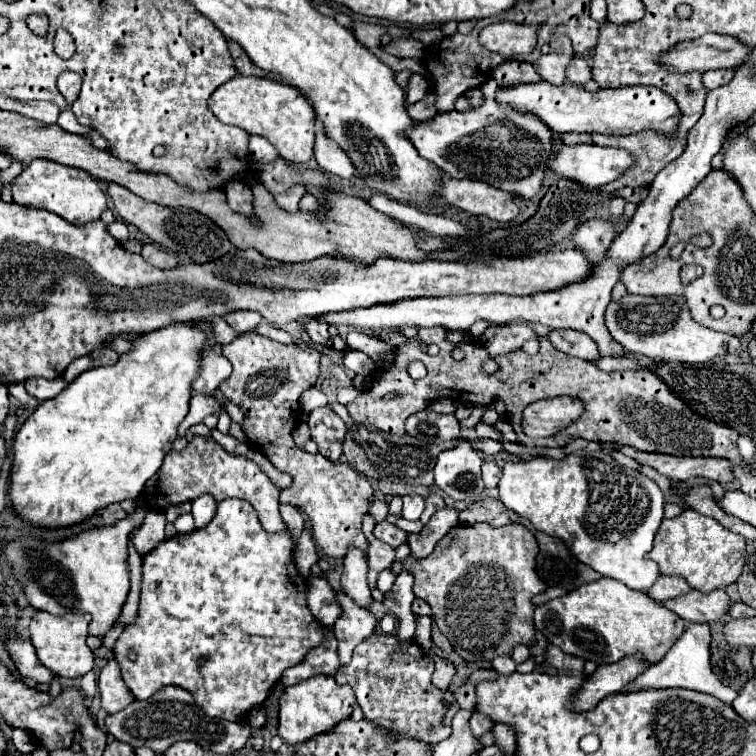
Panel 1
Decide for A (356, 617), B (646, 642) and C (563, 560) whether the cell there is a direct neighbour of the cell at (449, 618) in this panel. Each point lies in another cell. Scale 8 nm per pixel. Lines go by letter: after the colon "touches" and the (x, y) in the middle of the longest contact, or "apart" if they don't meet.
A: apart
B: touches (533, 618)
C: touches (535, 558)

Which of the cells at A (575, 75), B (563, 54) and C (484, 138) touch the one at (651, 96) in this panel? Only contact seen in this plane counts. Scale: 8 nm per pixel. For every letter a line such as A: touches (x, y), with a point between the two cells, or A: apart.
A: touches (575, 83)
B: touches (553, 83)
C: touches (524, 112)

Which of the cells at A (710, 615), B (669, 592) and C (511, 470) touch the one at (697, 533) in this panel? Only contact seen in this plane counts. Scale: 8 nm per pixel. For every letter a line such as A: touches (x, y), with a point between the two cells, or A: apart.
A: touches (707, 593)
B: touches (681, 576)
C: touches (651, 549)

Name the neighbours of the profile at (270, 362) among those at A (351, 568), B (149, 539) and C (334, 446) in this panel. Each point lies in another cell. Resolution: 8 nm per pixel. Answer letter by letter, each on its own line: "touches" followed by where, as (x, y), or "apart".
A: touches (354, 547)
B: apart
C: touches (327, 457)

